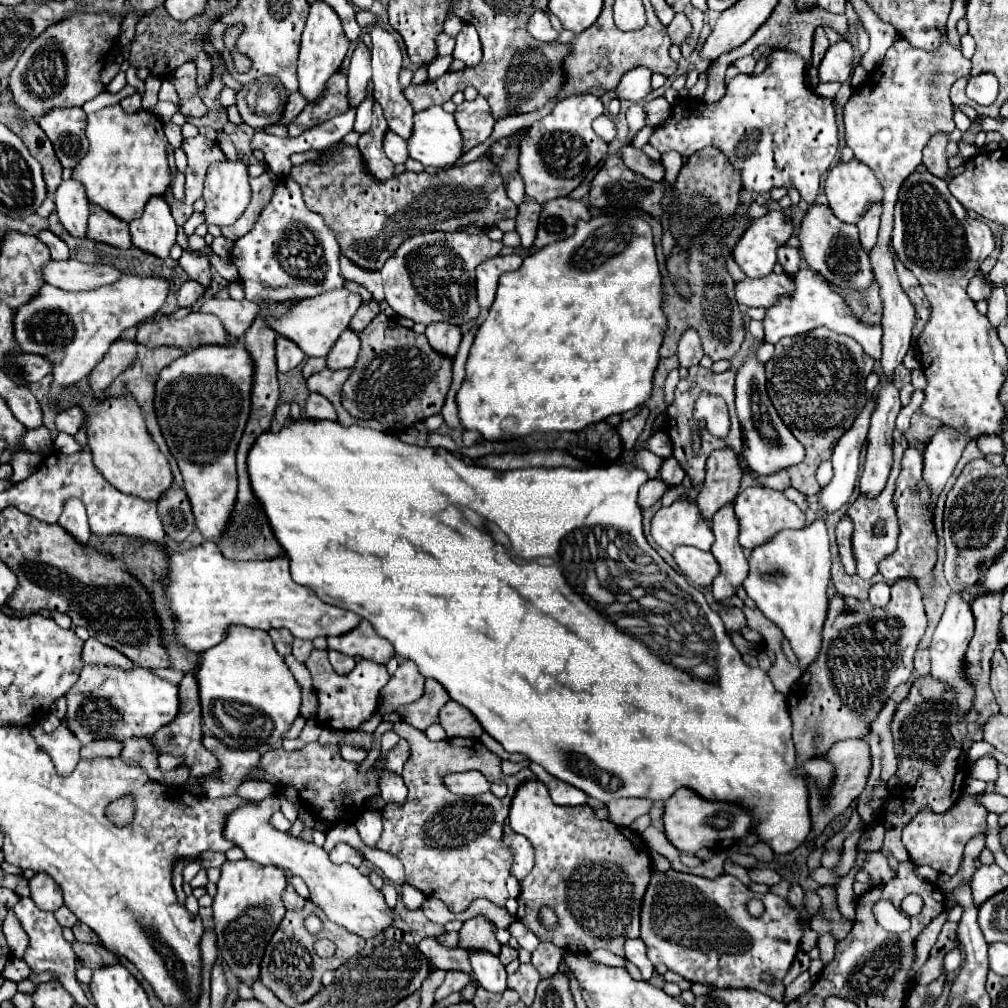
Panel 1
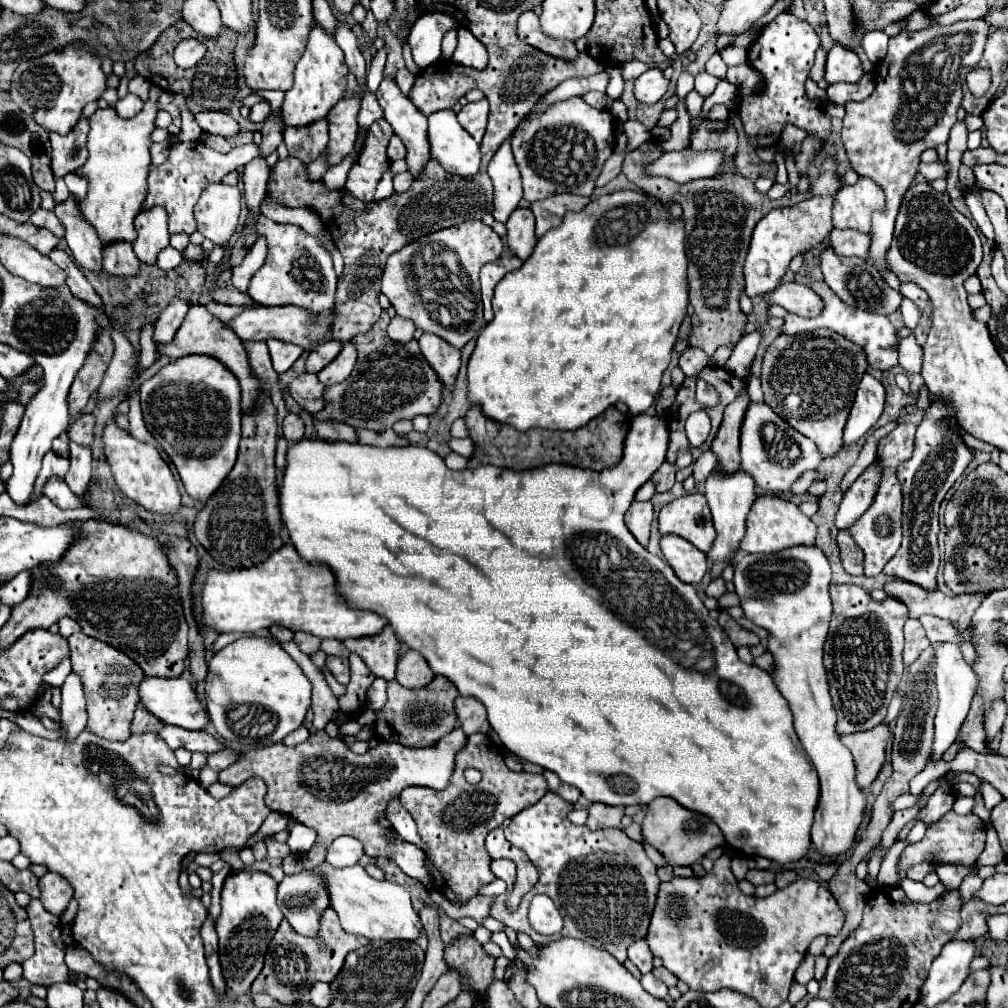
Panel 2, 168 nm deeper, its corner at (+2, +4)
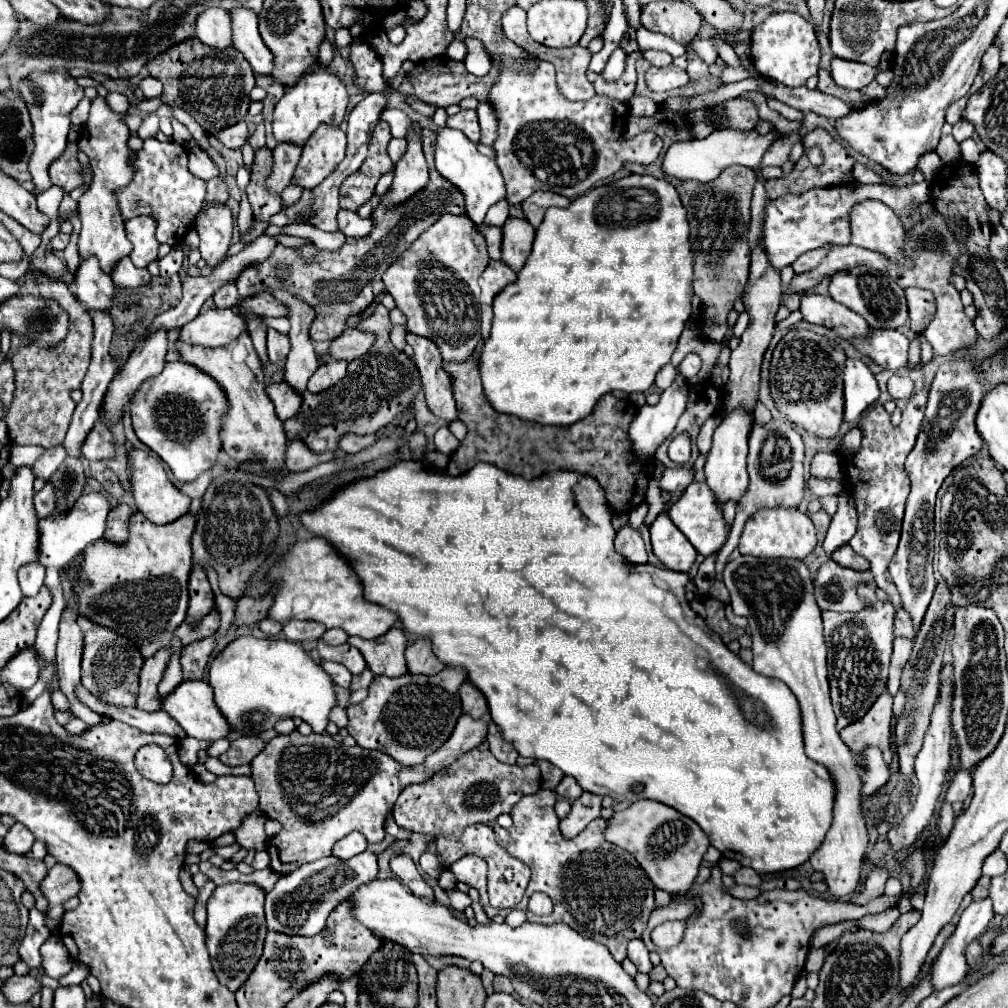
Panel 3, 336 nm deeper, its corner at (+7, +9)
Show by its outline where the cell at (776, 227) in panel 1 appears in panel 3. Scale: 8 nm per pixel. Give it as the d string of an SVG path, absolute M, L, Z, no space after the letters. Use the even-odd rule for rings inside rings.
M848 182L828 188L814 188L804 194L784 194L772 202L766 204L766 218L762 228L762 246L768 256L768 262L774 268L784 268L792 264L798 256L802 256L808 250L820 248L824 244L832 246L846 246L850 244L850 224L848 224L848 212L852 204L866 200L866 198L878 198L884 204L888 204L896 214L904 214L908 206L918 206L930 200L930 184L910 184L906 188L894 190L886 184L860 184L860 182Z

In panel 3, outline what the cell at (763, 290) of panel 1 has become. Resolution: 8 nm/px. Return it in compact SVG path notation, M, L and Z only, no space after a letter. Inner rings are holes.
M804 292L800 296L800 312L804 320L826 328L836 328L840 336L852 336L852 332L864 332L864 328L868 326L864 318L860 318L844 304L832 300L830 296Z

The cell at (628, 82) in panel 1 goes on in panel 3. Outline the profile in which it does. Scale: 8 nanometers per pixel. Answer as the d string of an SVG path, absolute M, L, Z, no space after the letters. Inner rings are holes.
M674 64L664 66L664 68L652 66L646 72L646 86L652 92L668 92L668 90L674 90L678 86L684 86L688 80L690 80L688 72L682 68L676 68Z

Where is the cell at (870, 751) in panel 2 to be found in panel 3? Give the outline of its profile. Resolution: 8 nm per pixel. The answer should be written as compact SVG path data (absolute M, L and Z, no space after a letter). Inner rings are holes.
M882 692L874 706L868 710L868 714L840 730L840 736L858 760L860 754L866 752L866 748L876 746L882 750L884 760L890 764L894 758L894 750L890 744L890 724L892 724L892 696L888 692Z

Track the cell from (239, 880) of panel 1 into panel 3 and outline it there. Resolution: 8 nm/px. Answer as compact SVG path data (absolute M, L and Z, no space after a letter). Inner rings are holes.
M228 882L214 890L208 900L206 946L210 962L220 984L236 992L250 976L262 956L266 924L264 924L264 898L266 892L258 884Z

